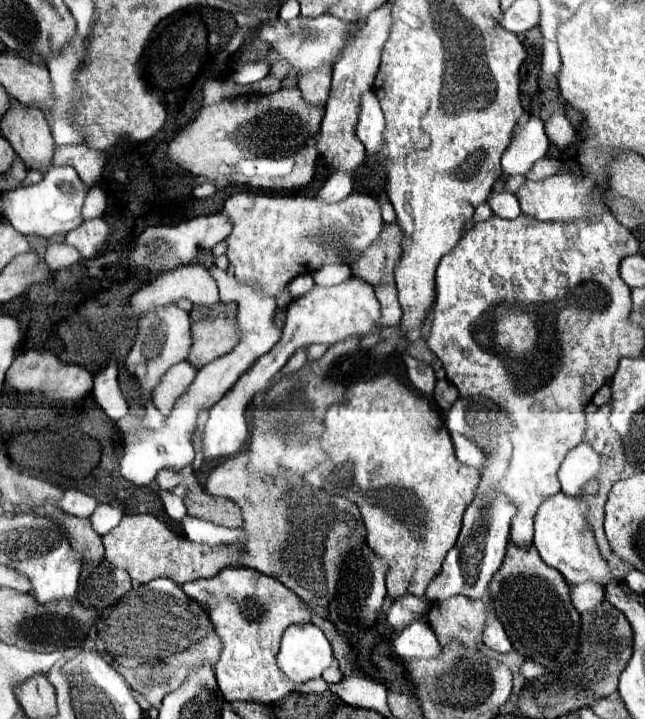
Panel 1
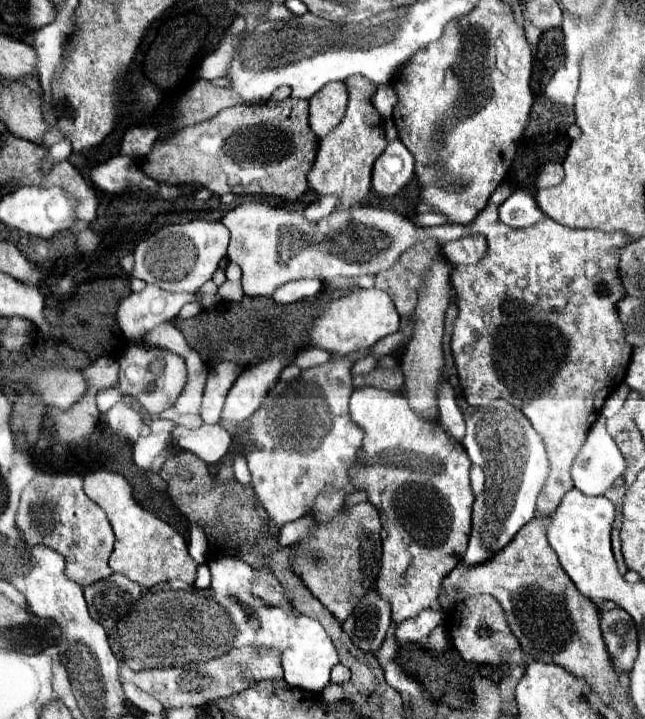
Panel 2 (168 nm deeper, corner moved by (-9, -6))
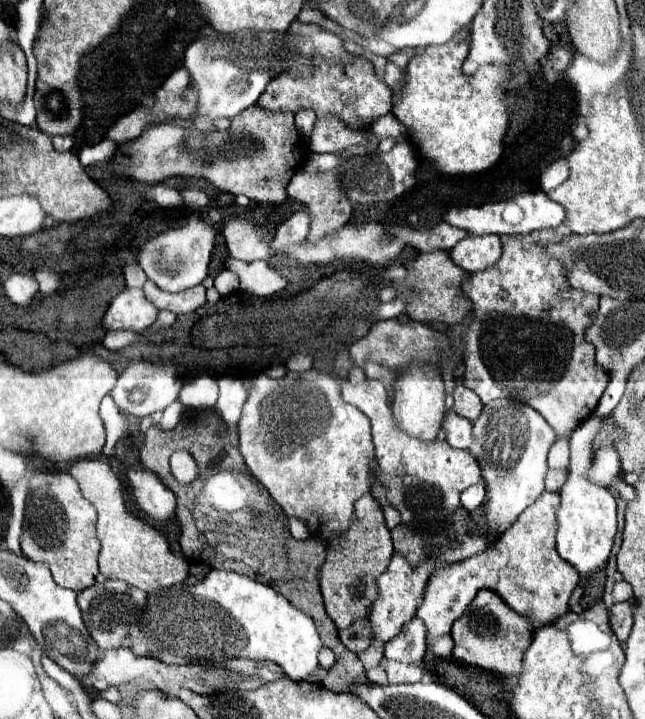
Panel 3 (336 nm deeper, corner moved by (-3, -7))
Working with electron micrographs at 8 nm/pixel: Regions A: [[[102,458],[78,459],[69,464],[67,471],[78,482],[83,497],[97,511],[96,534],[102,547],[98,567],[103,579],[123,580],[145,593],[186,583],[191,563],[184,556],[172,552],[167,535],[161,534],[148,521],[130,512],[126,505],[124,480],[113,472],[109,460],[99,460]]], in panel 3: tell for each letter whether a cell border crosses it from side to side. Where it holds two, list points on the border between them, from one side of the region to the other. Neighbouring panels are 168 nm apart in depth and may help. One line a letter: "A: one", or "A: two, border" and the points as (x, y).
A: one

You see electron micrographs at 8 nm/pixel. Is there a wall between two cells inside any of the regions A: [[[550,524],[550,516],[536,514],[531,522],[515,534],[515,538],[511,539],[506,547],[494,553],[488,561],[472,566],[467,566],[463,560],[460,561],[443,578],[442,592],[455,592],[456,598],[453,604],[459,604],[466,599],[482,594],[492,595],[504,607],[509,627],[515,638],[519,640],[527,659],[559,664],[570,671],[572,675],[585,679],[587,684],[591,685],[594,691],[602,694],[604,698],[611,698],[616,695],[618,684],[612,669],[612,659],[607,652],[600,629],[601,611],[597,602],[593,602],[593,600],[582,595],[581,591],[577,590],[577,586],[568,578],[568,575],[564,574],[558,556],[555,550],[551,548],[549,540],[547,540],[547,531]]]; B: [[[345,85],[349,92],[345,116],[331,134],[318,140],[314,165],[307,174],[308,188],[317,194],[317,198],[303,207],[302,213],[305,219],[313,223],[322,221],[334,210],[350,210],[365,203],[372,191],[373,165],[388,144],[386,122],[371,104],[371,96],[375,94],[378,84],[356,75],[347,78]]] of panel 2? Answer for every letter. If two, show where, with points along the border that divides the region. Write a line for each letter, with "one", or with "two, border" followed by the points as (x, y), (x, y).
A: one
B: two, border (317, 196), (328, 193), (332, 194), (336, 198), (336, 209)

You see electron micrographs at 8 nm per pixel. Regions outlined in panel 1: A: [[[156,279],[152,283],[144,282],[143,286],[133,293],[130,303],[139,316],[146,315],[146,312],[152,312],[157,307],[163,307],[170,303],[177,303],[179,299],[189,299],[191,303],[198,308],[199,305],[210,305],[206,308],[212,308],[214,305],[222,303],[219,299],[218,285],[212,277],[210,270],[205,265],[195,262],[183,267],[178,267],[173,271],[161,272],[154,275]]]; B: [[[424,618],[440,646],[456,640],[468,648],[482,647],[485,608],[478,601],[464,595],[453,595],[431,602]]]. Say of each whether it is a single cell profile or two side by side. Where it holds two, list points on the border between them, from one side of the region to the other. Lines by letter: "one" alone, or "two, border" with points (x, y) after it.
A: one
B: one

